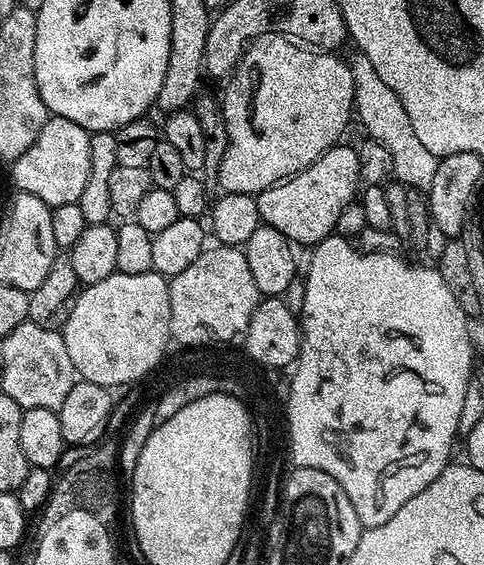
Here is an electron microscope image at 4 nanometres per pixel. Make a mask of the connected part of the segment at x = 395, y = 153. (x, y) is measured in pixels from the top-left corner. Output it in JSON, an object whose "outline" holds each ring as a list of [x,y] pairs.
{"outline":[[[359,51],[355,52],[354,55],[349,60],[349,65],[352,69],[354,105],[357,118],[359,115],[367,133],[388,153],[392,161],[393,178],[407,188],[428,189],[438,168],[439,156],[430,153],[421,144],[421,140],[417,138],[417,134],[413,131],[412,121],[409,120],[404,105],[400,104],[400,99],[396,97],[396,93],[393,93],[392,89],[388,88],[388,85],[377,76],[376,69],[373,68],[368,57],[364,57]]]}

